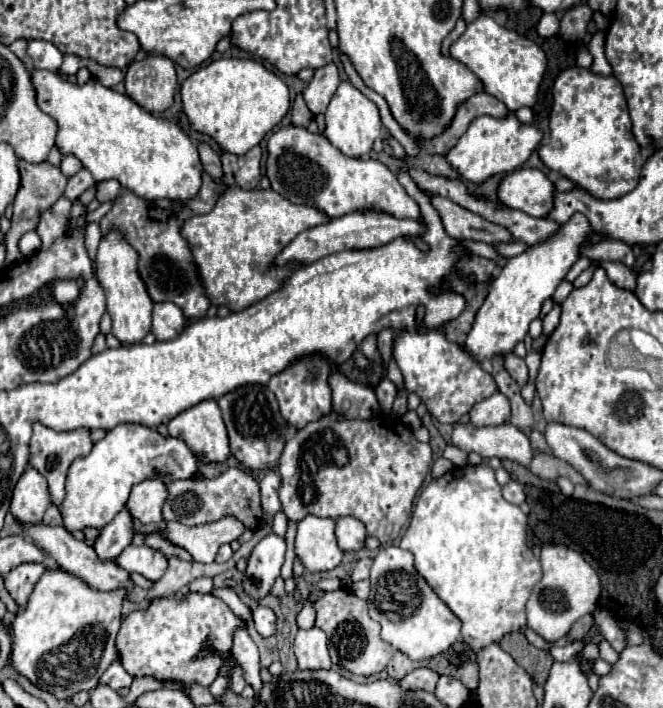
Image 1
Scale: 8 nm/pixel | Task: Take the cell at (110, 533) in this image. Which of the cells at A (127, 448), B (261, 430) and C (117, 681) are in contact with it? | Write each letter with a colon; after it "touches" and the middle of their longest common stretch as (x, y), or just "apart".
A: touches (113, 517)
B: apart
C: apart

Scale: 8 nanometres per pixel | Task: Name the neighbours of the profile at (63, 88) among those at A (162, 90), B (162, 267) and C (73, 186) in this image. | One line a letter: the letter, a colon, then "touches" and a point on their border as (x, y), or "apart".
A: touches (141, 105)
B: touches (195, 194)
C: touches (90, 173)

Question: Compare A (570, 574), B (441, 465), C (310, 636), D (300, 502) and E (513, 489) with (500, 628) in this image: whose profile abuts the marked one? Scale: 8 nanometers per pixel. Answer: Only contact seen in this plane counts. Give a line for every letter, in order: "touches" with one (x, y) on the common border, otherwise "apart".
A: touches (532, 589)
B: touches (442, 475)
C: apart
D: touches (411, 512)
E: touches (507, 500)

